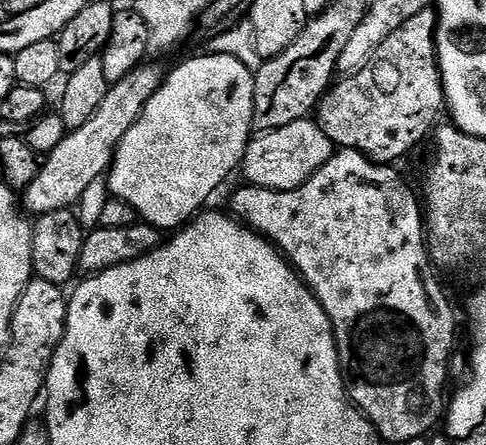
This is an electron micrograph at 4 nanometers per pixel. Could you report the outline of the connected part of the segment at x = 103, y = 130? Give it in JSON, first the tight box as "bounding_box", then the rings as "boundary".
{"bounding_box":[23,61,165,217],"boundary":[[[145,61],[130,73],[126,73],[122,81],[111,84],[106,97],[102,97],[102,105],[98,105],[98,113],[90,117],[86,125],[76,131],[69,131],[62,145],[58,145],[58,149],[54,149],[43,160],[38,177],[34,177],[31,185],[23,188],[23,206],[36,217],[75,208],[75,203],[95,185],[100,173],[102,175],[111,168],[122,137],[130,133],[130,125],[138,121],[146,101],[154,97],[164,81],[164,76],[165,72],[159,71],[152,61]]]}

